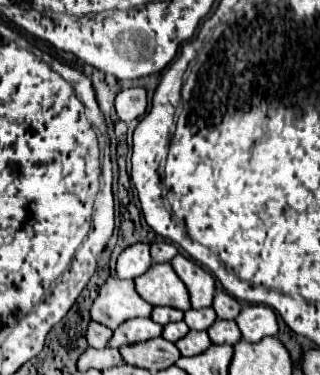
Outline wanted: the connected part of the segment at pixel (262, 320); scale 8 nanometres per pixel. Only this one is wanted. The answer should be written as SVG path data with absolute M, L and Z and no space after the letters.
M243 305L235 323L245 341L255 343L267 335L277 335L275 311L265 305Z

